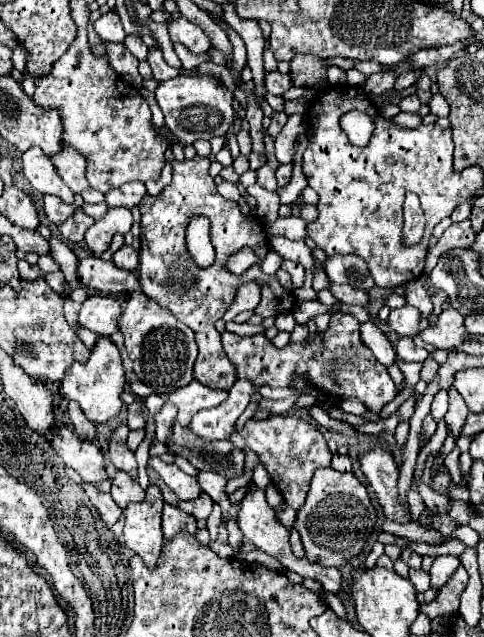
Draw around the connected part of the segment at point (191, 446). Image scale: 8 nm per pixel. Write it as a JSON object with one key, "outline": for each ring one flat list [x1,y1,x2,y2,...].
{"outline":[[177,421,171,427,171,435,165,441,165,447,173,455,183,455,199,471,223,473,227,479,243,473,245,451,237,449,229,439,209,441,197,437,189,427,179,425]]}

